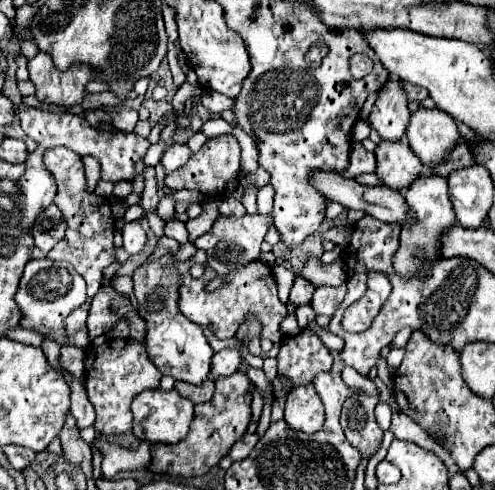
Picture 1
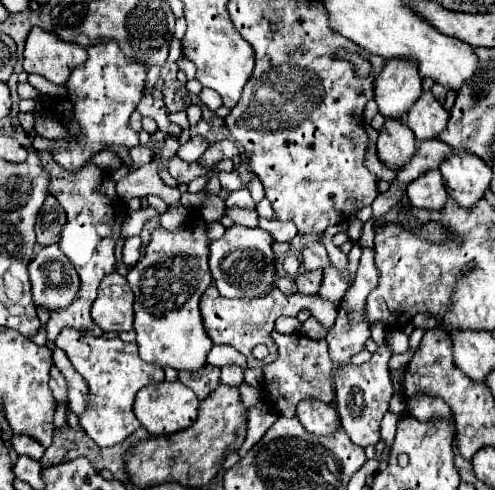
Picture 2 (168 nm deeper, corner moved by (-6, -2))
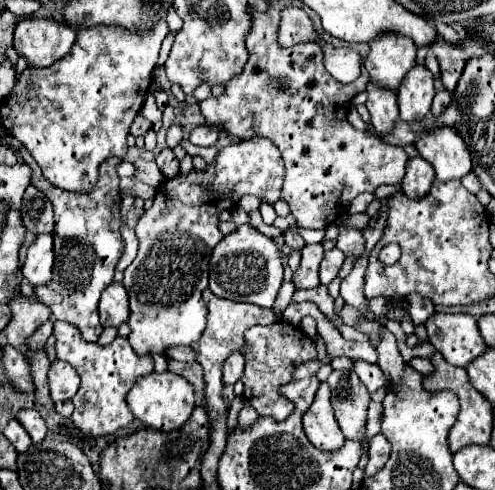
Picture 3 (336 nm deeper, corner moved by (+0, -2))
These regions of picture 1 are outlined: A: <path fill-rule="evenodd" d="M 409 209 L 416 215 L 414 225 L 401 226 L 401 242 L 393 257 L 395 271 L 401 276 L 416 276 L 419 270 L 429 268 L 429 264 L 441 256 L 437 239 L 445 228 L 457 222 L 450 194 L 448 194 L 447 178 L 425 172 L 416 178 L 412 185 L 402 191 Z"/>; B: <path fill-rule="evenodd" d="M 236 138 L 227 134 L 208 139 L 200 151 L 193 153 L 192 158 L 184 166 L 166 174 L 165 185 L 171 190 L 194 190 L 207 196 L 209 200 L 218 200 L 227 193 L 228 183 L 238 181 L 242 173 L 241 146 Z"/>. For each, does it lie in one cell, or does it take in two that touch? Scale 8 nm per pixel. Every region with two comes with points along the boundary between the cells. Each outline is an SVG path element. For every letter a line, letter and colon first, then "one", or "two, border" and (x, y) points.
A: one
B: one

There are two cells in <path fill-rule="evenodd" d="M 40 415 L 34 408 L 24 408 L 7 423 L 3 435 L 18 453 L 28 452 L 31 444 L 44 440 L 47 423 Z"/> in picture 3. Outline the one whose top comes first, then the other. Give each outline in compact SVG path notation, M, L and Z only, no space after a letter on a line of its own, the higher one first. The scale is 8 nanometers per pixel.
M34 408L23 409L15 416L20 425L26 429L28 436L31 437L32 444L41 443L47 432L46 420Z
M15 418L7 423L3 435L6 436L7 441L12 444L12 447L16 449L18 453L28 452L32 444L28 432L26 432L26 429L24 429Z

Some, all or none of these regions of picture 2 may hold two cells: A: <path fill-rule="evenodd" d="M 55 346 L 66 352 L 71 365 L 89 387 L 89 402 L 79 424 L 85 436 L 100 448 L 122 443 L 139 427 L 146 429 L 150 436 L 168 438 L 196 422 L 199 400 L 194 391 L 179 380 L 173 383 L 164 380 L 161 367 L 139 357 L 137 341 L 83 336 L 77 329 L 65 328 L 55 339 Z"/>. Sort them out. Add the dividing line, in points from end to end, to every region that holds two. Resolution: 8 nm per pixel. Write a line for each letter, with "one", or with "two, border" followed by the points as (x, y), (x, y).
A: two, border (164, 381), (146, 384), (135, 395), (132, 403), (132, 415), (141, 426)

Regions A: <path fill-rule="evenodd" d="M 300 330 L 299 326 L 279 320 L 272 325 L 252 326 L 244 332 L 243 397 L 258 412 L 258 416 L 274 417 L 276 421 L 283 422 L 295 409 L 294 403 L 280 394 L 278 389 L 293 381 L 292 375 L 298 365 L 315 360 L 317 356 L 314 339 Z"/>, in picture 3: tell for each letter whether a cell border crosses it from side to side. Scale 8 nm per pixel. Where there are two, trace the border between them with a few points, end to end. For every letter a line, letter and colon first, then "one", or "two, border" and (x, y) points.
A: one

